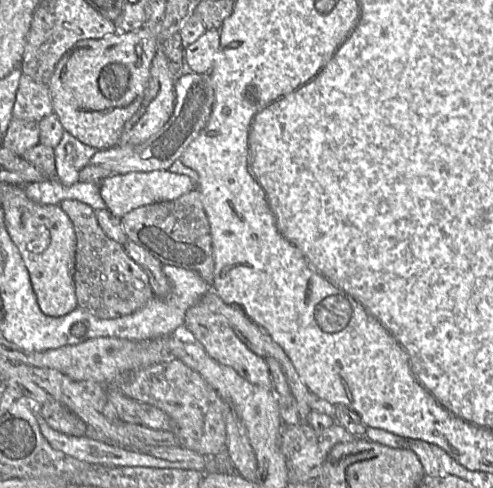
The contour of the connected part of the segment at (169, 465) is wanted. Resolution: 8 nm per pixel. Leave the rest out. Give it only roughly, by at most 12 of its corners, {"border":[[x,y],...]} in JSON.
{"border":[[36,419],[54,450],[82,462],[120,468],[195,469],[146,453],[53,430]]}

